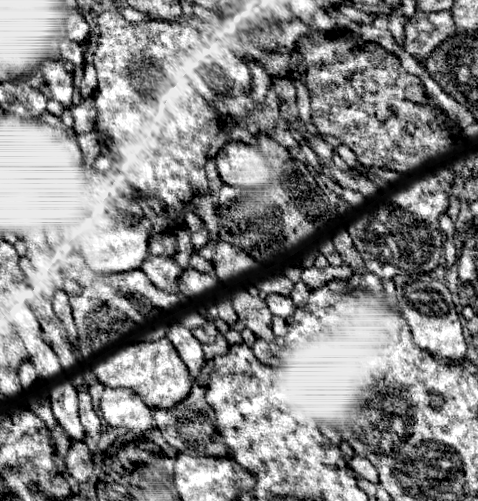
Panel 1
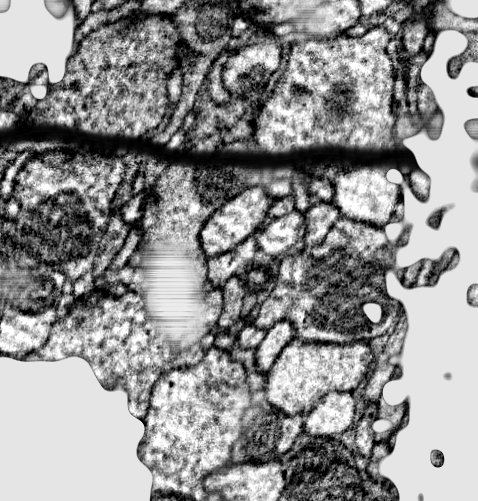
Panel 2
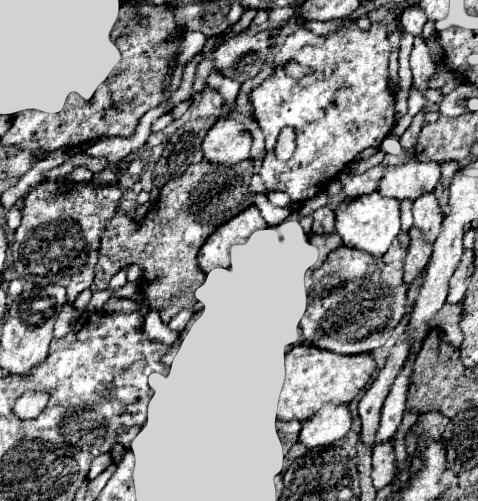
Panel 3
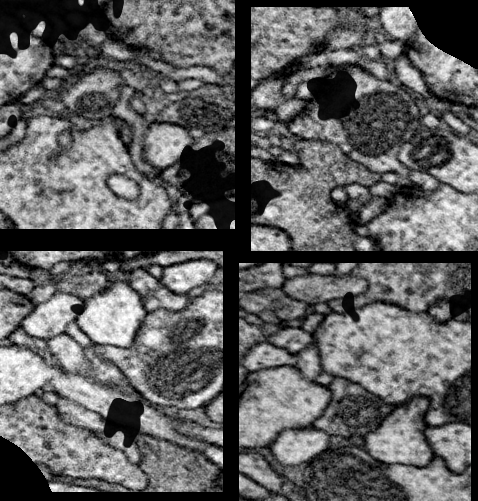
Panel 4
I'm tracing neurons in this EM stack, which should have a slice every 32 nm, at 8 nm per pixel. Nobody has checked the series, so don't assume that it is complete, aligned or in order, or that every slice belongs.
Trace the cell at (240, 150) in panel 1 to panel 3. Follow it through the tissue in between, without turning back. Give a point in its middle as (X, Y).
(228, 143)

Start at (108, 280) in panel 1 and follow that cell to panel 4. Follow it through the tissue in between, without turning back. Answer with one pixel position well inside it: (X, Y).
(182, 359)

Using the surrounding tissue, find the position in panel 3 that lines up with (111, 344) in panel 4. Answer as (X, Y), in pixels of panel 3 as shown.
(390, 242)

